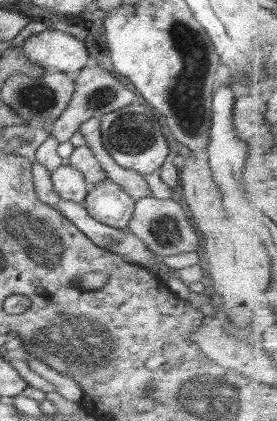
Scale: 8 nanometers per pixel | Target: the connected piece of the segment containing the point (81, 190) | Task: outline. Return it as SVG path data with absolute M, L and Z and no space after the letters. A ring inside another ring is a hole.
M61 165L51 172L54 191L66 201L82 204L90 191L90 186L85 182L83 174L70 165Z

